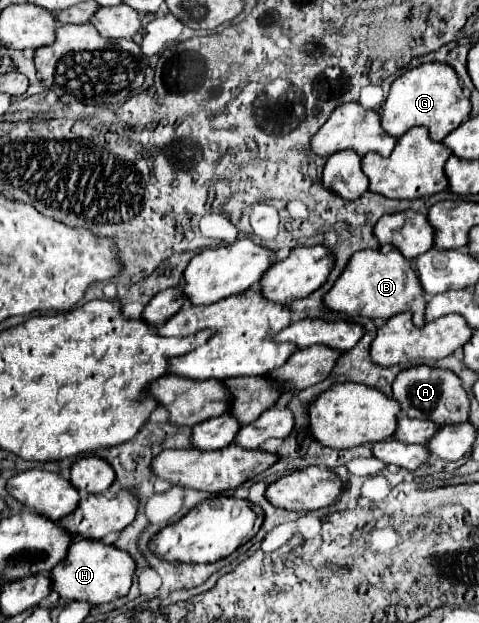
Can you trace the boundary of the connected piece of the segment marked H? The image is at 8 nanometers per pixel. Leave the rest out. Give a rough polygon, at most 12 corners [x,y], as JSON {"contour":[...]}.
{"contour":[[75,540],[49,572],[61,600],[99,606],[129,592],[135,562]]}

